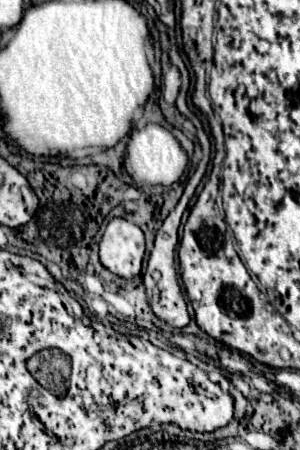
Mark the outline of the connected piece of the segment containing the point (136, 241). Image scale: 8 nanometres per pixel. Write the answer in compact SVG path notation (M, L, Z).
M114 217L104 235L102 235L102 265L120 275L120 277L136 277L140 275L142 269L142 259L144 259L144 233L142 229L124 219L124 217Z

